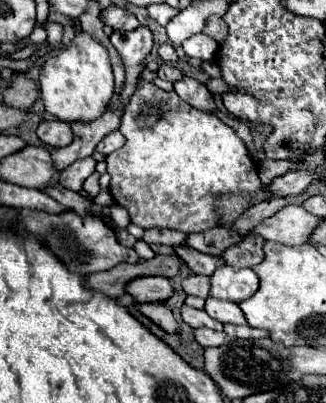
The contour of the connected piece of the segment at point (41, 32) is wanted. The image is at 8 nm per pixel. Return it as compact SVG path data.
M35 26L35 28L33 28L33 34L29 34L27 38L23 38L23 40L17 42L17 44L19 44L19 48L25 48L25 46L31 44L31 42L45 42L45 28L43 28L43 26Z

